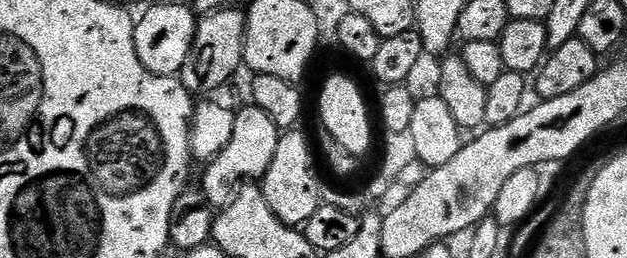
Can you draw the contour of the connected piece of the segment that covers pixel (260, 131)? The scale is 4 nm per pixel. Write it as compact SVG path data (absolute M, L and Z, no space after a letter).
M254 105L246 106L235 111L233 137L229 140L229 145L218 148L216 155L219 156L208 165L207 172L203 175L202 194L215 209L229 206L244 184L262 177L269 169L269 161L273 161L273 153L277 153L281 128L271 120L269 113Z

